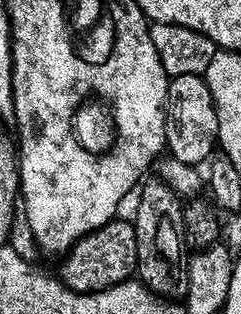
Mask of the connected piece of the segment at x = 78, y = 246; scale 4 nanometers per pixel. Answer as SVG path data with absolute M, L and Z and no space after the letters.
M114 218L89 232L64 253L59 279L70 292L102 292L130 279L137 270L135 230L128 219Z

